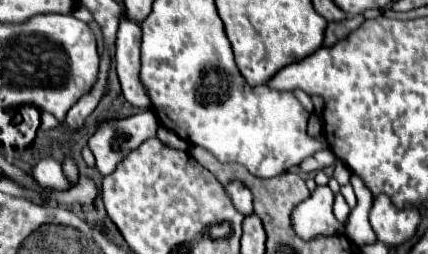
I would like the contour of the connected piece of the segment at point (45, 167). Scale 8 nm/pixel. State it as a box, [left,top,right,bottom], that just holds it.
[30,158,72,190]

